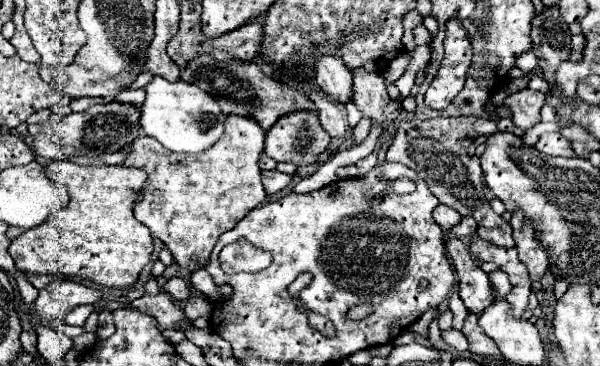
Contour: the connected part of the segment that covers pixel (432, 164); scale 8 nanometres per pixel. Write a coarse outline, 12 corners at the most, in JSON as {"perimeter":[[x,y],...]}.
{"perimeter":[[476,116],[404,120],[388,162],[514,248],[512,226],[484,194],[478,156],[460,144],[496,132]]}

